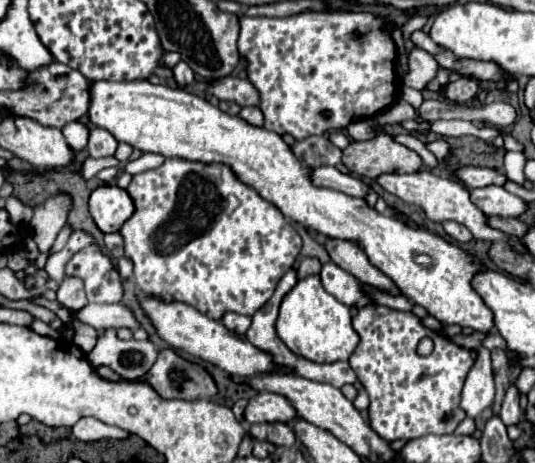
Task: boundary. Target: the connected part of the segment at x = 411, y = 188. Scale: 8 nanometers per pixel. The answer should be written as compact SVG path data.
M418 171L418 173L410 173L410 175L396 175L396 173L390 173L390 175L380 175L378 179L378 185L384 187L388 193L400 197L404 203L410 203L410 205L418 205L422 207L422 211L426 213L426 217L430 221L446 221L446 219L452 219L456 223L462 223L470 229L470 233L476 237L476 239L482 239L482 241L500 241L504 239L504 233L502 231L496 231L496 229L490 229L486 225L486 217L484 213L472 205L470 201L470 195L468 195L468 189L458 183L458 181L452 181L452 179L442 179L438 175L432 175L430 171Z

